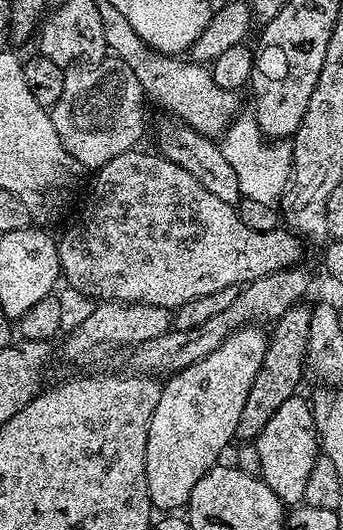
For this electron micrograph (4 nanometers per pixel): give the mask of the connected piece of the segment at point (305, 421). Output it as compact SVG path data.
M297 395L286 399L274 416L262 427L254 444L258 447L258 459L262 459L260 477L278 495L285 506L296 507L306 495L306 482L317 457L321 456L320 439L316 432L316 414L313 406Z

